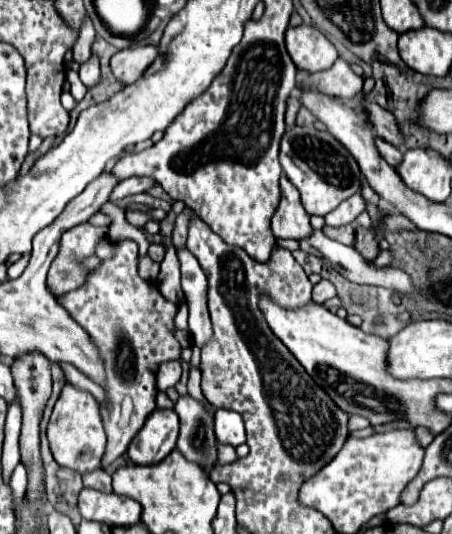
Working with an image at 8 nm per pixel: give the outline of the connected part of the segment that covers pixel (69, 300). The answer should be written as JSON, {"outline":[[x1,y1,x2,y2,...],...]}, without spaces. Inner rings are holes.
{"outline":[[120,241,116,245,114,257,108,261,102,261,100,269,94,269,86,283,76,289,66,293,64,297,58,299,58,303,88,331,88,335,96,341,96,345,100,347,100,353,106,361,106,393,108,393,108,403,104,403,100,407,102,411,102,421,104,421,104,429,108,435,108,447,106,447,106,455,104,455,104,467,108,463,112,463,116,457,124,455,132,437,142,429,148,413,152,413,156,409,156,369,162,361,172,361,180,357,180,343,174,339,172,331,174,327,174,315,178,311,178,305,166,301,158,287,150,281,144,281,138,275,136,269,136,261,138,261,138,245,134,241],[124,403,130,403,132,407,126,407]]}

